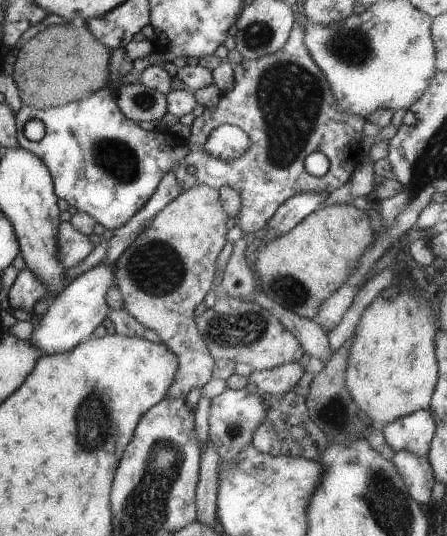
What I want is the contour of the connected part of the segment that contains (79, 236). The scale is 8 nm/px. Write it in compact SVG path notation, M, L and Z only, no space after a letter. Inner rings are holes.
M68 221L58 223L55 241L59 261L66 269L82 262L93 249L86 235L78 232Z

